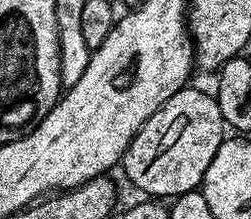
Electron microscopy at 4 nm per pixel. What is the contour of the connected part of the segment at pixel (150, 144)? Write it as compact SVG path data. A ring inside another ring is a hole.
M183 88L176 92L160 107L152 117L136 132L130 142L126 155L122 157L121 169L126 169L126 178L138 190L143 190L143 195L153 196L158 200L170 200L175 196L197 190L202 185L204 172L208 172L208 164L212 164L212 156L224 141L228 127L220 116L218 99L213 93L205 94L202 90Z

